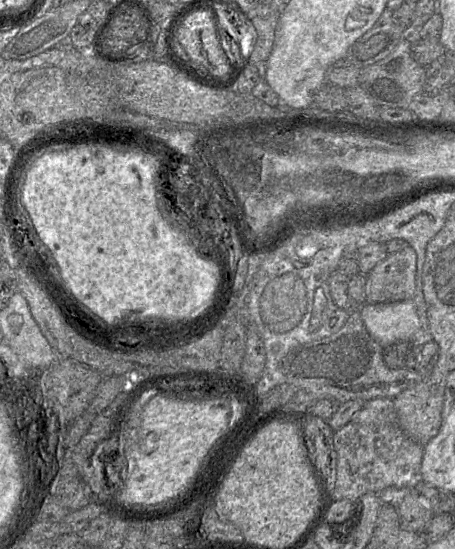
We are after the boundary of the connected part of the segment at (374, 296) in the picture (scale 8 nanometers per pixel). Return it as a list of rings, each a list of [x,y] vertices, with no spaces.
[[[411,246],[388,254],[367,274],[366,303],[413,299],[416,270],[417,254]]]

